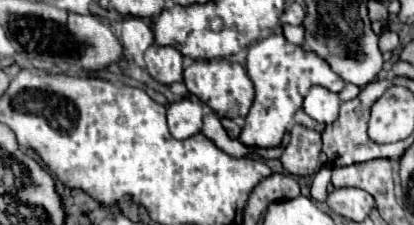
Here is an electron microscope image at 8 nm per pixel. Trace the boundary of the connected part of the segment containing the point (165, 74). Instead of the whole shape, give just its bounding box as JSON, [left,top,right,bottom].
[146,44,184,84]

